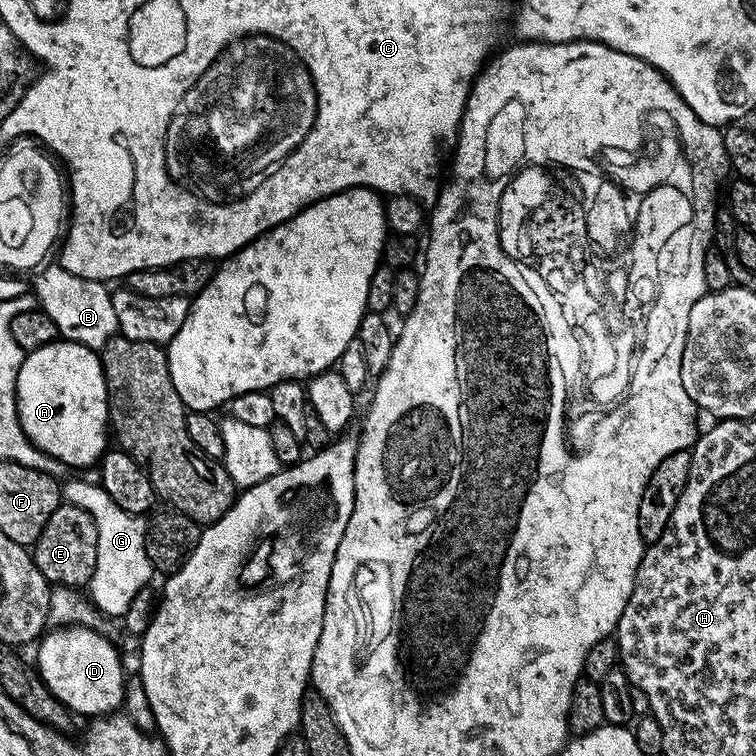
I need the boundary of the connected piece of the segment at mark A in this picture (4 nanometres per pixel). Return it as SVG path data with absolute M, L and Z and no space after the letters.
M71 342L47 344L27 353L18 370L17 412L22 430L45 457L53 456L72 468L99 465L110 444L108 394L102 390L99 355Z

